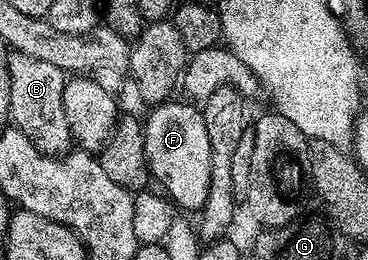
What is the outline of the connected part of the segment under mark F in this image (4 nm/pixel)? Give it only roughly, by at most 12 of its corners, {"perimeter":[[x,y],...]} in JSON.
{"perimeter":[[169,99],[142,121],[151,180],[177,210],[210,186],[201,110]]}

